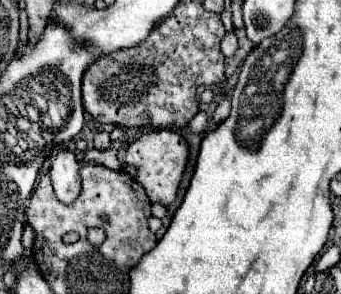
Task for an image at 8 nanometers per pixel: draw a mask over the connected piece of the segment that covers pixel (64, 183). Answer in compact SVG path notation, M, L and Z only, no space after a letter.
M59 151L49 169L51 183L55 195L61 203L73 203L81 193L81 177L79 177L79 161L73 151Z

